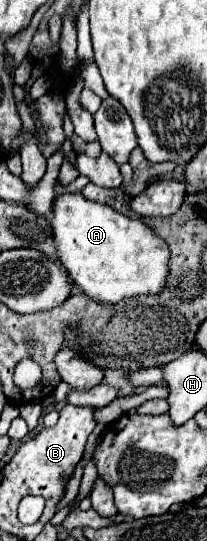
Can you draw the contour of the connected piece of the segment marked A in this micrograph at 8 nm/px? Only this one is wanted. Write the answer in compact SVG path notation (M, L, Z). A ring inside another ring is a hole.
M63 192L63 194L55 196L53 218L49 220L49 224L53 230L53 238L57 244L57 256L59 256L61 264L67 268L75 286L81 292L85 292L87 296L91 296L93 300L119 302L123 298L155 294L155 292L163 290L167 272L169 272L169 248L141 220L127 218L121 212L115 212L113 208L109 208L107 204L91 202L91 200L83 198L81 192L75 192L75 194Z

